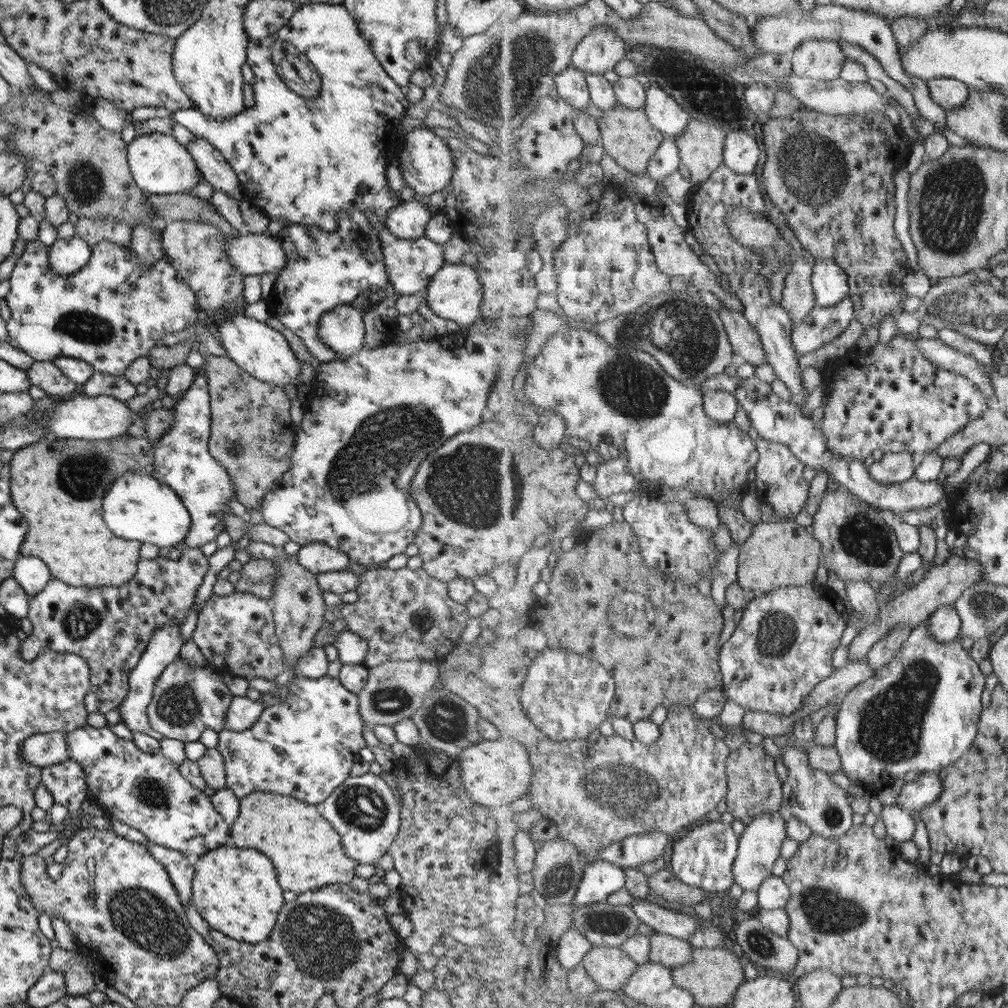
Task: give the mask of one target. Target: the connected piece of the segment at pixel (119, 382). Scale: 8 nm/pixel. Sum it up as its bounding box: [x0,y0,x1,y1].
[77,371,137,403]

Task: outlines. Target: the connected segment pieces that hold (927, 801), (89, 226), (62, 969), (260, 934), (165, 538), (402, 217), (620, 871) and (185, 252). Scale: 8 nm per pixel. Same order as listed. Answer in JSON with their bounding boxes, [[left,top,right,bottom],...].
[[898,772,943,812],[74,218,131,248],[47,947,95,996],[191,845,284,946],[101,471,190,548],[384,196,433,240],[574,859,628,906],[160,220,246,318]]

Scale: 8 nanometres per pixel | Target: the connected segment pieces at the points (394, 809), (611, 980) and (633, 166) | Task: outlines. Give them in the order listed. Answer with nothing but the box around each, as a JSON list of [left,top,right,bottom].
[[316,772,400,864],[583,945,639,994],[598,102,666,174]]

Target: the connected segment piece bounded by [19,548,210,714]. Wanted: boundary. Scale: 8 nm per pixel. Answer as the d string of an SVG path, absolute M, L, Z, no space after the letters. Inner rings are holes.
M185 548L176 561L158 556L150 559L140 558L135 574L121 586L107 585L97 588L69 586L56 578L51 578L35 596L29 598L26 617L31 622L32 630L20 642L19 655L25 662L35 659L35 656L41 655L45 649L79 656L89 670L89 691L83 700L84 709L88 713L105 714L125 700L129 672L135 668L141 654L146 650L153 629L165 623L181 624L188 608L194 602L196 588L201 584L203 575L209 568L208 558L200 549Z

